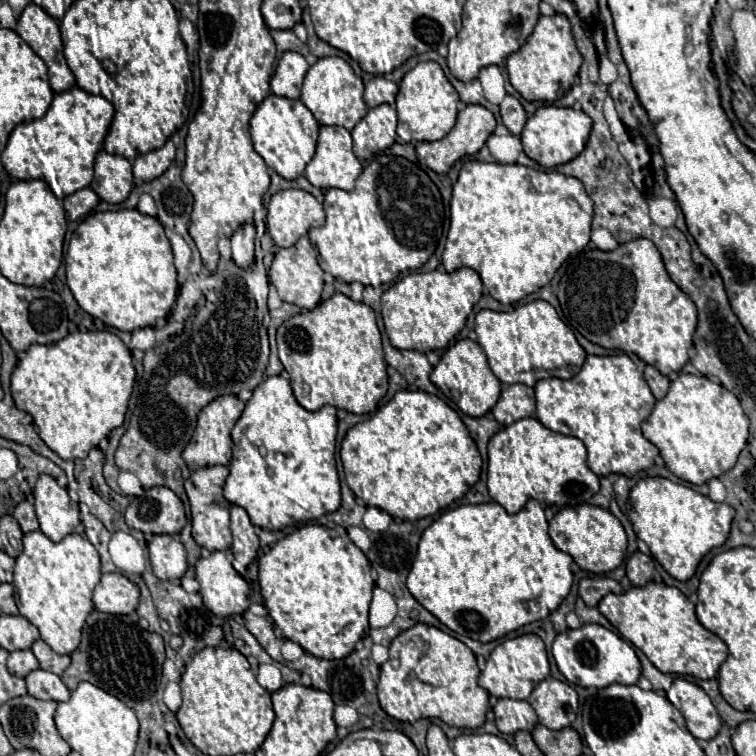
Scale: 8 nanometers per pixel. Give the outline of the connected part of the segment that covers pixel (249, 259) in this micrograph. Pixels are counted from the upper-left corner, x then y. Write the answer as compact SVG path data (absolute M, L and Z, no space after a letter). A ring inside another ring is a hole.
M243 224L231 238L231 258L235 266L249 268L253 264L253 240L255 240L255 226Z

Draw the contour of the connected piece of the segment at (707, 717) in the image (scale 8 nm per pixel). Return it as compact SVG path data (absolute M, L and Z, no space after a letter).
M675 678L667 698L685 716L689 732L699 740L711 740L721 728L721 718L701 686L685 678Z

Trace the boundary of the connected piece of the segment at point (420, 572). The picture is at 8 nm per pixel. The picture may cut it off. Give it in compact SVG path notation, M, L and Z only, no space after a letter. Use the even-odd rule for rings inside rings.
M529 500L517 514L507 514L507 510L497 502L463 504L441 514L421 534L411 572L407 576L407 588L413 598L449 630L479 642L491 642L529 622L547 618L571 590L571 562L573 558L567 552L553 546L547 534L543 506L537 500Z

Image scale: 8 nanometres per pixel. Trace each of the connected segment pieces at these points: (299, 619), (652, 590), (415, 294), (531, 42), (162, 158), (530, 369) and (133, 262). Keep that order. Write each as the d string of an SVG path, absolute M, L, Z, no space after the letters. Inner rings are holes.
M305 524L287 534L283 540L275 542L275 546L271 546L271 550L259 558L259 584L263 604L267 606L275 628L283 634L283 638L297 642L305 652L317 658L345 658L349 652L355 650L355 644L369 628L367 612L375 582L371 578L367 556L349 540L343 528Z
M653 580L647 582L645 586L629 586L623 594L607 594L599 602L597 608L619 630L619 634L625 640L629 640L633 646L637 646L661 672L667 672L667 674L687 674L687 676L695 676L695 678L701 678L701 680L709 680L709 678L717 676L719 666L727 658L725 642L719 636L715 636L713 632L709 632L707 628L701 626L701 622L695 616L695 606L675 586L657 584Z
M459 268L451 274L439 270L407 274L381 294L385 332L395 348L417 352L445 348L465 326L467 316L481 298L481 292L483 282L473 268Z
M553 14L553 16L539 16L535 30L525 40L525 44L507 58L507 72L513 88L525 100L553 102L571 88L581 62L583 58L575 46L569 18L565 14Z
M167 140L161 148L135 158L133 176L141 178L141 180L153 180L153 176L161 176L161 172L165 172L165 168L169 168L173 158L175 158L175 144L171 140Z
M545 300L521 304L511 312L481 310L475 316L475 332L479 346L487 354L489 368L503 384L535 386L537 380L549 376L569 378L581 370L581 364L587 356L575 334Z
M135 208L89 214L71 236L65 264L67 286L71 288L79 306L93 318L99 318L103 324L119 330L133 332L137 328L155 326L157 318L167 316L177 300L177 272L173 266L173 252L165 230L157 218L145 216Z

